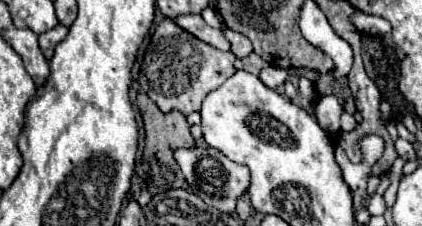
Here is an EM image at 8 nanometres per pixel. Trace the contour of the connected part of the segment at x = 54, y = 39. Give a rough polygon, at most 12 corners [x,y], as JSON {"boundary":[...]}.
{"boundary":[[65,25],[39,35],[45,59],[53,57],[53,49],[59,41],[65,39]]}

